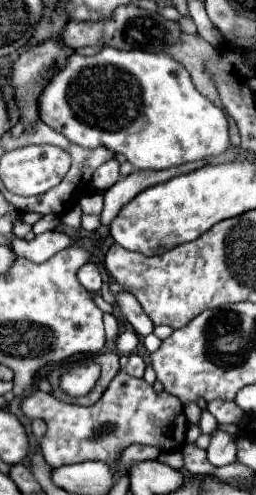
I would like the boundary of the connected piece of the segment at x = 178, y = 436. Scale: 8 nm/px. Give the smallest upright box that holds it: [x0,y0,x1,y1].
[20,371,188,467]

